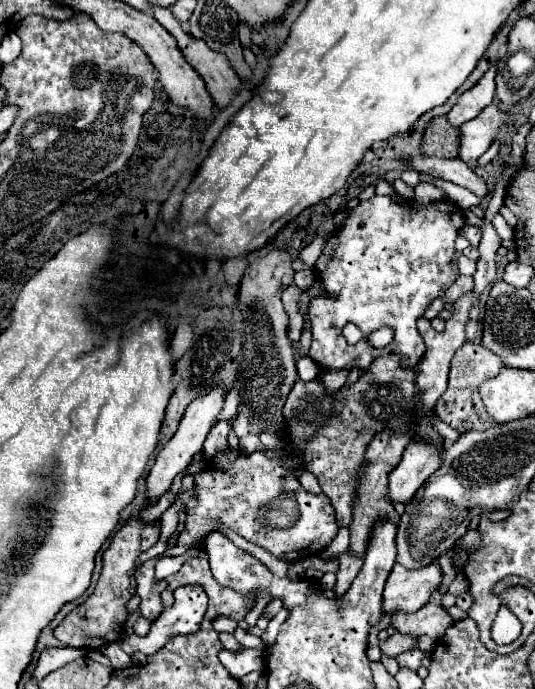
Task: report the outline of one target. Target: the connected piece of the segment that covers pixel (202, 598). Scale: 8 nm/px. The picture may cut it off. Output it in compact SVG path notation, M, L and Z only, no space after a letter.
M187 584L183 588L177 588L173 594L175 594L175 604L167 612L163 612L157 618L157 622L153 622L153 626L151 626L151 630L149 630L149 634L145 638L139 638L135 634L133 636L121 636L119 638L119 646L127 654L133 654L135 650L139 650L139 652L143 652L143 654L149 656L149 654L157 652L159 648L163 648L165 642L169 642L169 638L173 638L177 634L193 634L193 632L199 630L201 620L203 620L203 614L207 610L207 594L205 594L205 590L199 590L197 584L193 584L193 586Z

